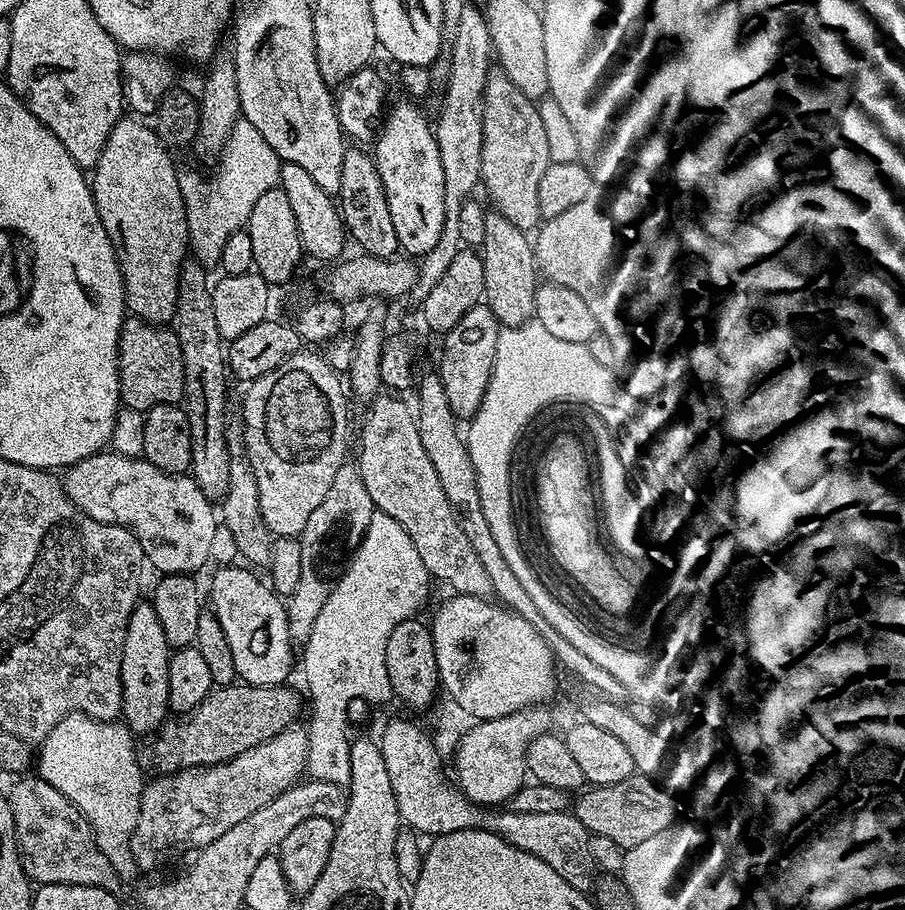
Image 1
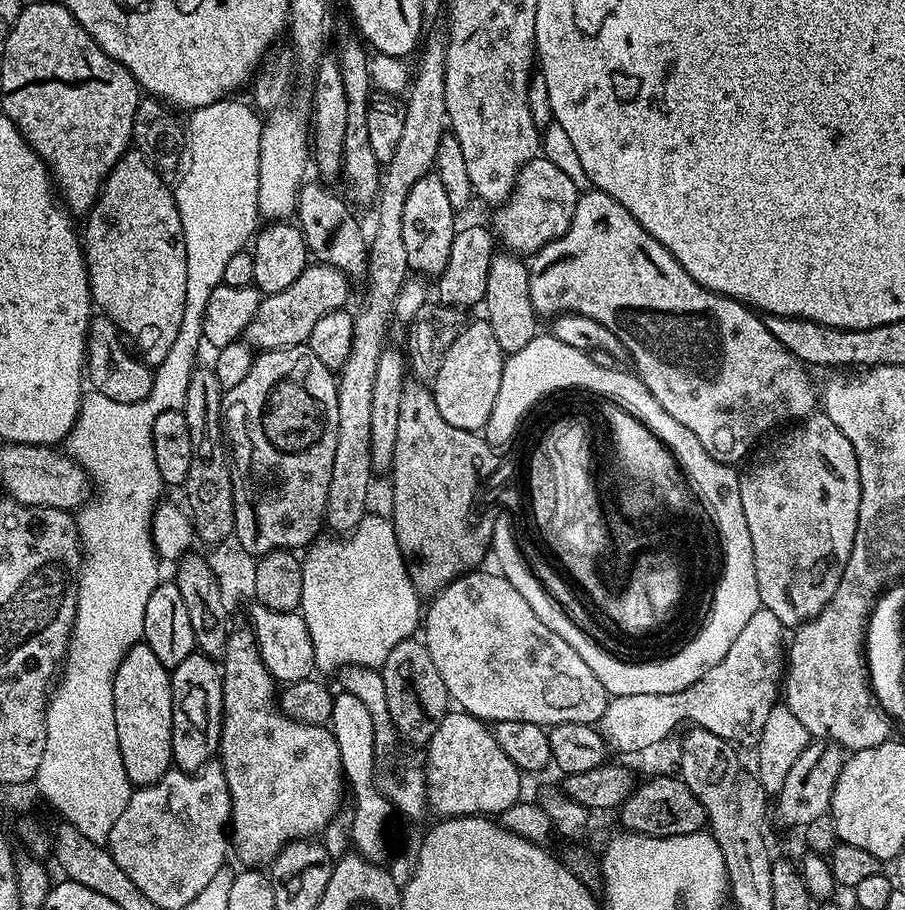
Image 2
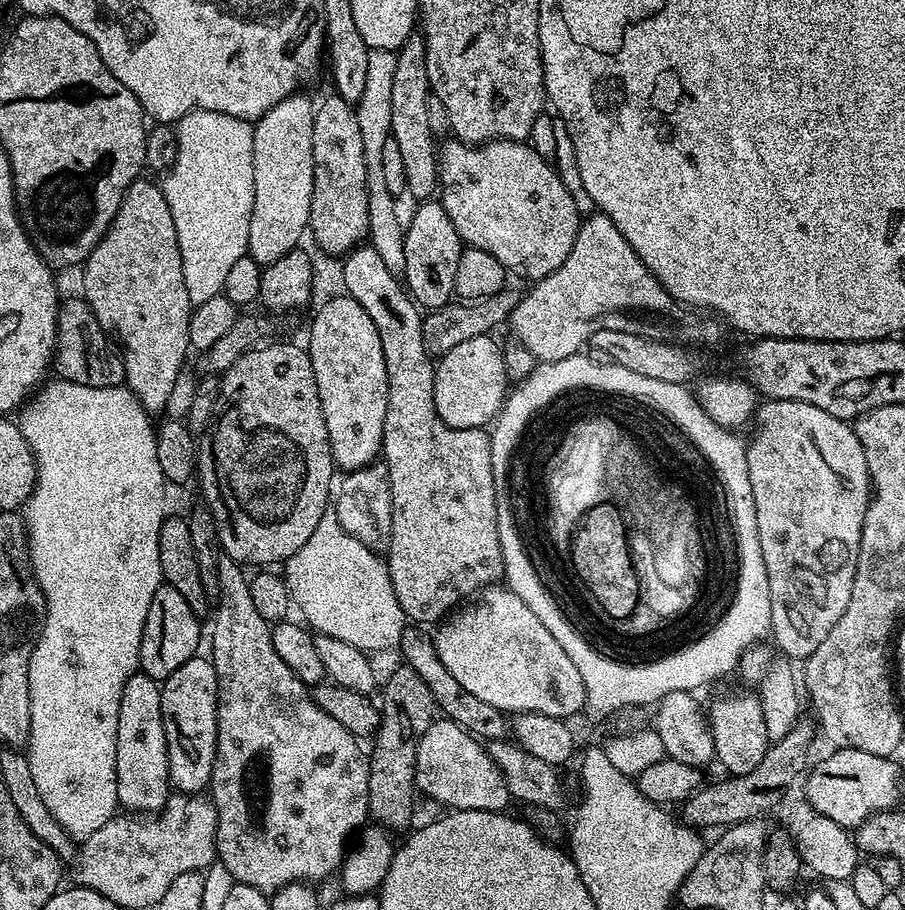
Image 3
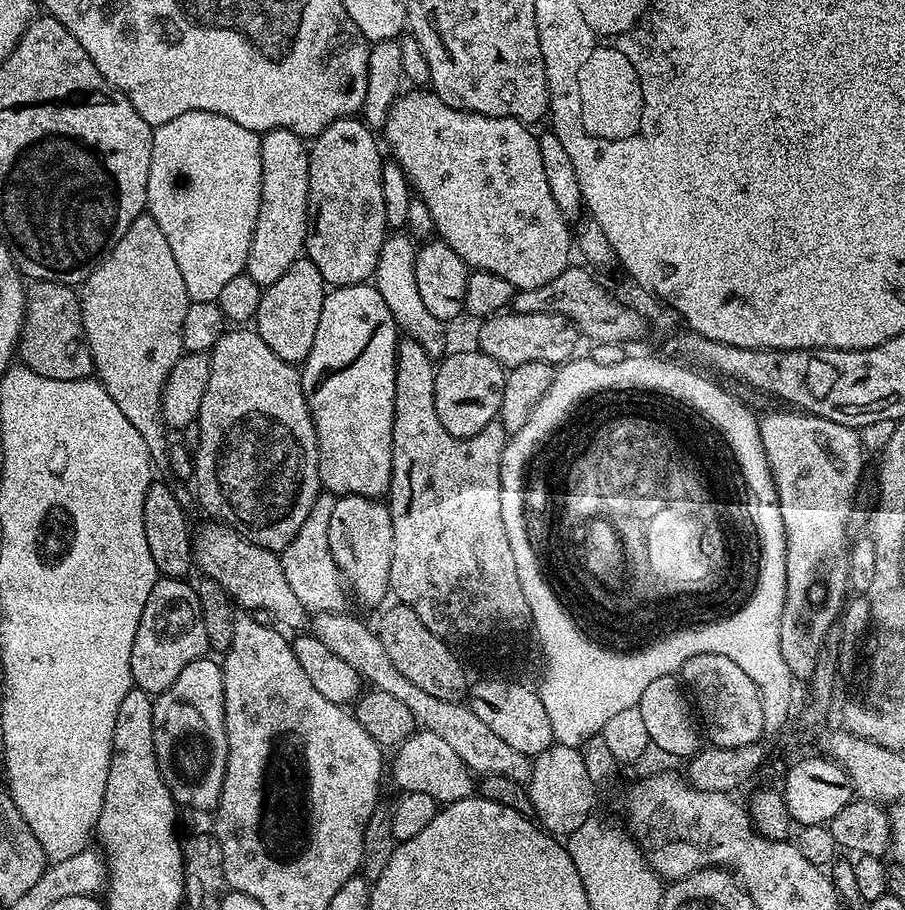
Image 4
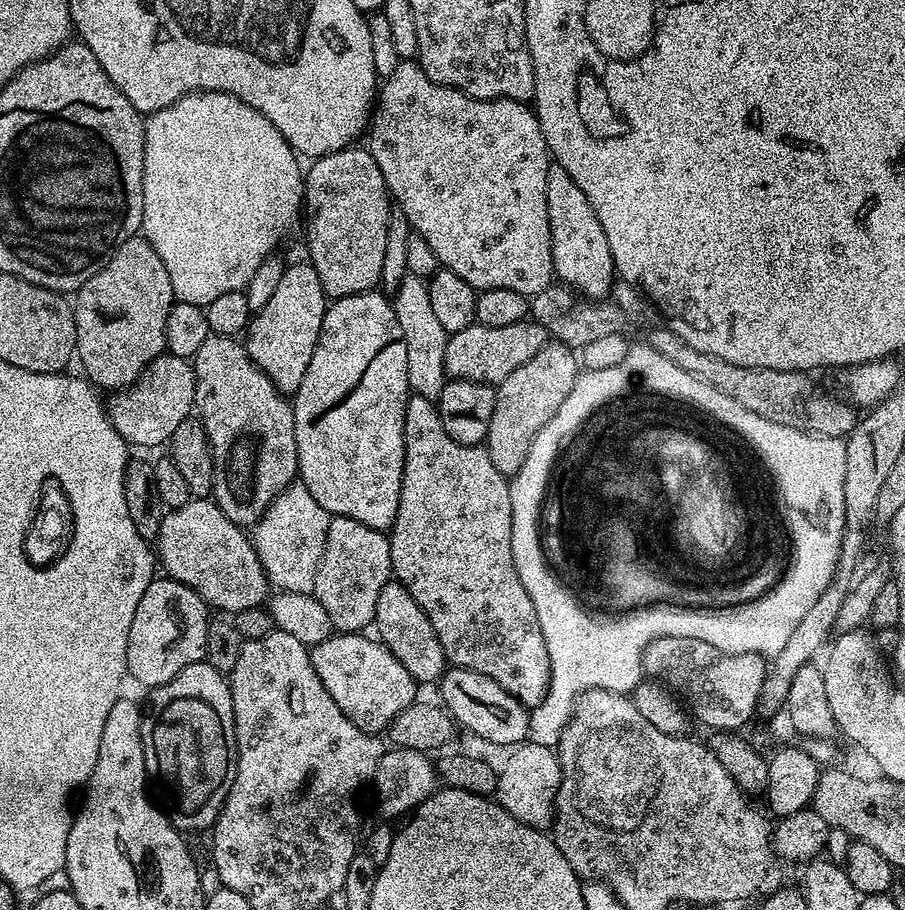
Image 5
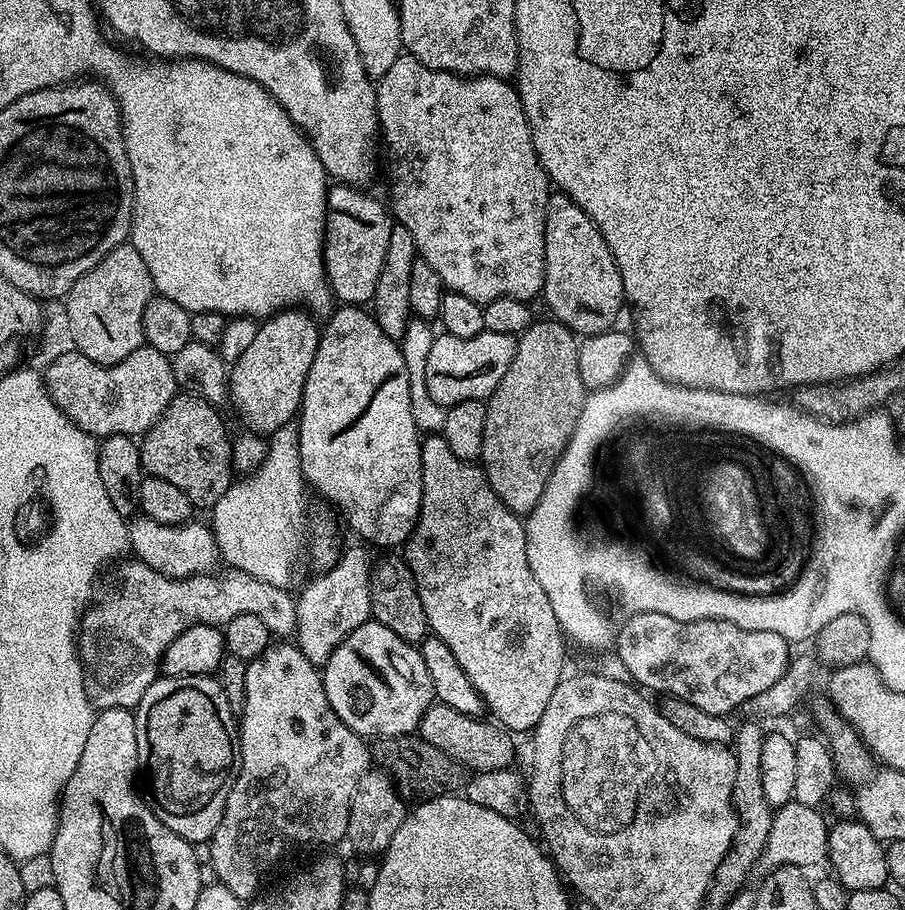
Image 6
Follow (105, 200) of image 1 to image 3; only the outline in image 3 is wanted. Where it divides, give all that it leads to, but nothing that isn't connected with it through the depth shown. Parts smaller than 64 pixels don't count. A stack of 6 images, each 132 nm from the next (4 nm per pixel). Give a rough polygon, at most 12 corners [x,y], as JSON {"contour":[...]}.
{"contour":[[135,180],[82,265],[124,384],[169,407],[194,305],[163,187]]}

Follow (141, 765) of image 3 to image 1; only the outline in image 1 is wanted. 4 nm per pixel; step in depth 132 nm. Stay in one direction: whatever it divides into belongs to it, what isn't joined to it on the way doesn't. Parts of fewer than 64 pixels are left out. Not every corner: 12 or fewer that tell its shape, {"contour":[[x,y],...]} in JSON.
{"contour":[[151,602],[128,616],[122,720],[133,733],[165,723],[170,649]]}

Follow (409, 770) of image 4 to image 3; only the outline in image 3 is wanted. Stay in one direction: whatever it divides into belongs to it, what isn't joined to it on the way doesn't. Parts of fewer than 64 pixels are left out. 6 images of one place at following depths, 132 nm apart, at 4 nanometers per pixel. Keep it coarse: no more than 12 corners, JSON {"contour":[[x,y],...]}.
{"contour":[[447,718],[418,742],[416,786],[448,810],[503,812],[487,747]]}

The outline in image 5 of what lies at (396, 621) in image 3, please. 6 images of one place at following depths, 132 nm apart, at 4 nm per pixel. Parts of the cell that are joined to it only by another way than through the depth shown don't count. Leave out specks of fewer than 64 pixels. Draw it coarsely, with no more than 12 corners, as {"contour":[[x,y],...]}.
{"contour":[[304,484],[251,525],[268,583],[313,591],[328,512]]}

